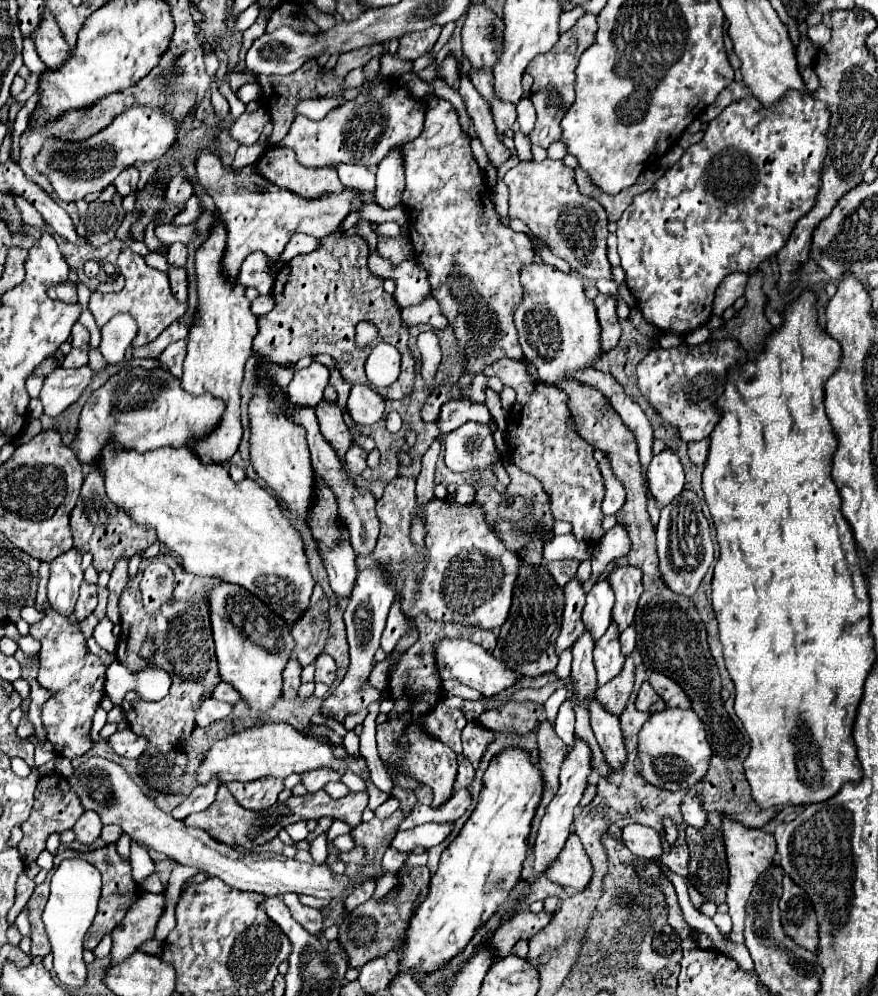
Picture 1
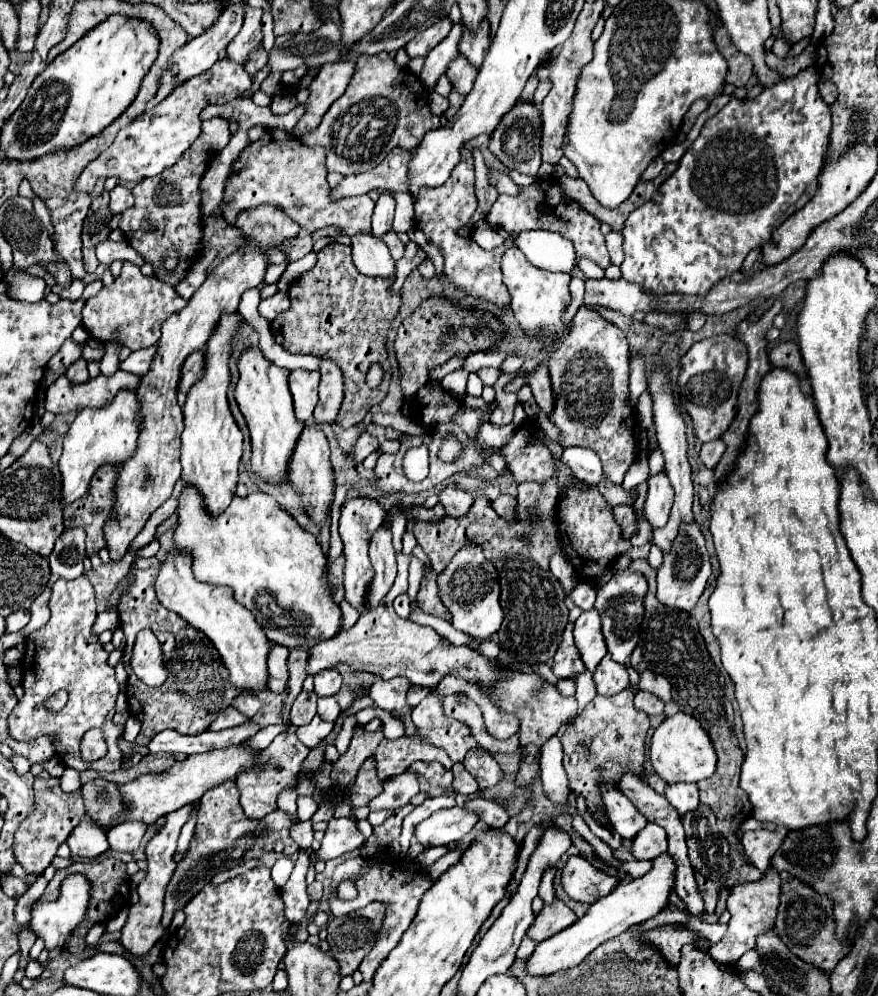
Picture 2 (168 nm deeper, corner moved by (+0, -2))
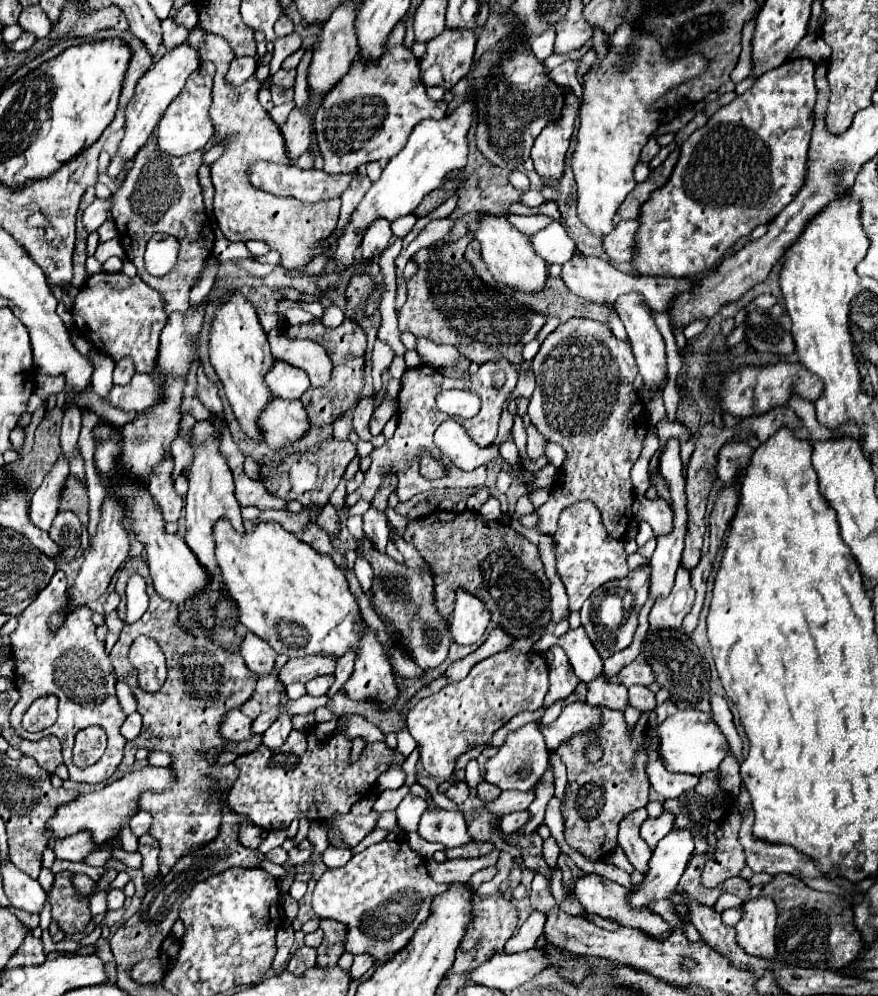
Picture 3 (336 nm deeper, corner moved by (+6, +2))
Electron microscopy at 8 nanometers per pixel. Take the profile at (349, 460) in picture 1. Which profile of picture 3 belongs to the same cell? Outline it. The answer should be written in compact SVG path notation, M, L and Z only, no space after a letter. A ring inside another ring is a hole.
M361 399L353 417L353 429L361 441L371 441L373 435L369 433L369 419L373 415L373 399Z

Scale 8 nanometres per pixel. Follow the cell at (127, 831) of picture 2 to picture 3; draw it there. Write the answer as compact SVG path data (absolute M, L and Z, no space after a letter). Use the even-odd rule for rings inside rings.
M139 811L139 813L131 819L131 831L133 831L133 835L137 835L137 837L145 835L145 833L149 831L149 827L151 827L151 817L149 817L149 813L145 813L145 811Z

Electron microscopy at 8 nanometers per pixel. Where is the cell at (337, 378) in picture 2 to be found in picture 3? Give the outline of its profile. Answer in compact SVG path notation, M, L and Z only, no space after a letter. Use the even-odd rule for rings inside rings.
M279 327L269 331L267 337L271 343L273 357L303 369L309 375L313 387L325 387L331 381L333 363L321 345L305 339L289 341L287 337L281 337Z

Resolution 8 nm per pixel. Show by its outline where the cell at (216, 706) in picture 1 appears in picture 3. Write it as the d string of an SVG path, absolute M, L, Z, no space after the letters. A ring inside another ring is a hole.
M229 709L219 723L219 733L231 741L247 739L251 735L251 719L245 717L239 709Z

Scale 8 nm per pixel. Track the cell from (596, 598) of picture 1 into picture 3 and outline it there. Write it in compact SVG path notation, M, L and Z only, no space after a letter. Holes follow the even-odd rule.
M552 623L545 627L543 637L533 645L535 653L543 654L553 645L561 645L569 657L569 663L575 669L575 675L579 681L589 683L593 677L597 677L603 671L603 659L599 657L597 649L593 649L591 639L587 637L583 627L569 629L565 635L556 637L553 634Z

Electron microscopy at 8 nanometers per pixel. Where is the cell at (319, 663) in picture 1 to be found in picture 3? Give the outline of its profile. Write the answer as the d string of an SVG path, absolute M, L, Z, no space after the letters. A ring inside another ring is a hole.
M321 675L321 677L315 677L313 681L309 681L305 687L307 687L307 693L313 695L313 697L321 697L329 691L329 687L335 683L335 675Z

